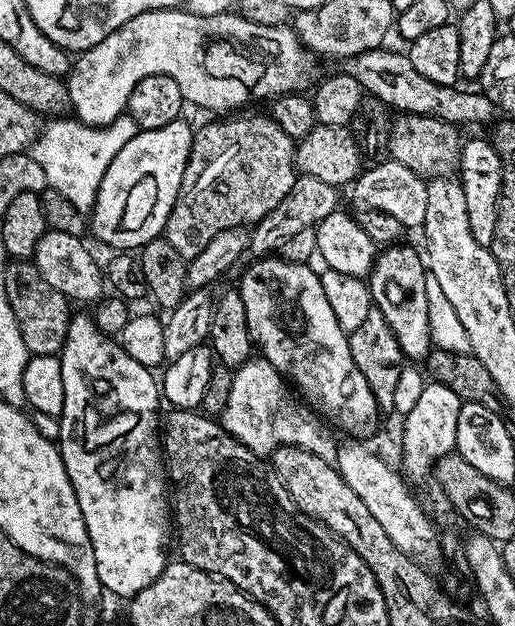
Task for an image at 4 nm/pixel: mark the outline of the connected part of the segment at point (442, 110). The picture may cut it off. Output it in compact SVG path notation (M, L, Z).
M385 49L364 50L344 63L344 73L355 76L355 80L359 80L362 91L368 97L383 100L386 106L394 111L403 114L422 114L428 118L437 118L441 122L449 122L458 128L481 126L489 121L492 123L498 117L497 105L485 94L472 94L469 90L461 90L460 85L435 84L435 80L427 80L427 76L415 72L408 53L396 54L393 50Z

